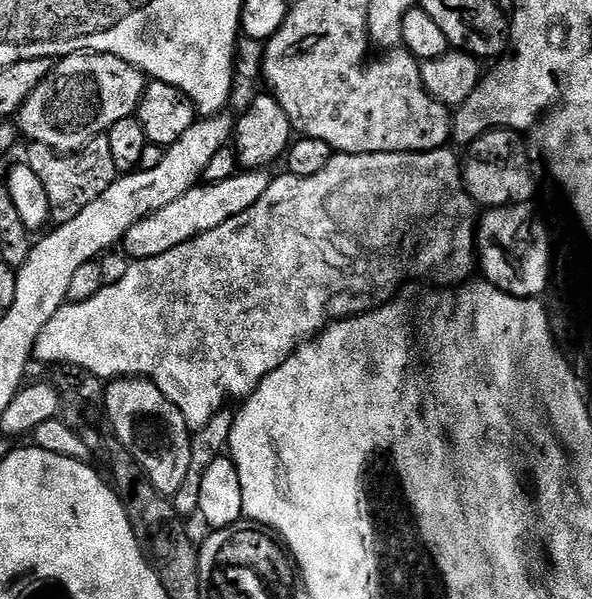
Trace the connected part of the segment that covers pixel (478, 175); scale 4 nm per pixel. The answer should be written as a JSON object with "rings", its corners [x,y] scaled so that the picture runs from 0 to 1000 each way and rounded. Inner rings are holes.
{"rings":[[[826,214],[789,239],[791,259],[780,264],[784,309],[813,346],[843,347],[907,329],[905,290],[899,285],[899,264],[892,259],[890,242],[887,225],[856,214]]]}

